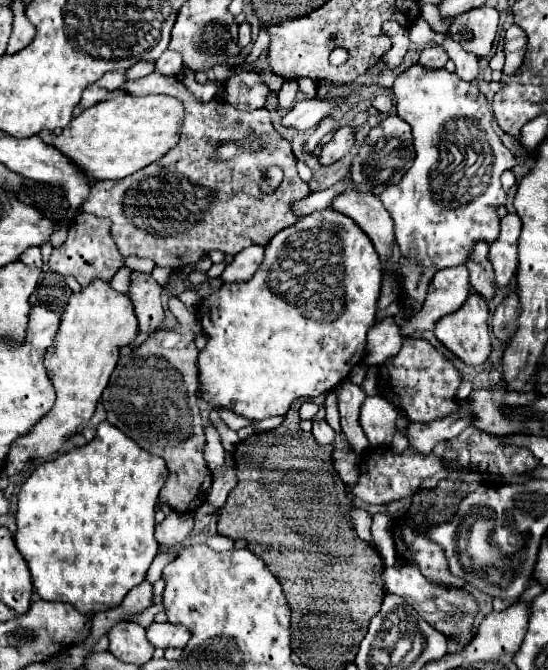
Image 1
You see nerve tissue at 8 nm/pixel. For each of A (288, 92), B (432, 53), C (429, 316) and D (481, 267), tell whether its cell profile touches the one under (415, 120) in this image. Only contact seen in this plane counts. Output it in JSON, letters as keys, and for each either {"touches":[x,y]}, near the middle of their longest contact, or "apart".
{"A":"apart","B":{"touches":[428,68]},"C":{"touches":[430,282]},"D":{"touches":[473,248]}}

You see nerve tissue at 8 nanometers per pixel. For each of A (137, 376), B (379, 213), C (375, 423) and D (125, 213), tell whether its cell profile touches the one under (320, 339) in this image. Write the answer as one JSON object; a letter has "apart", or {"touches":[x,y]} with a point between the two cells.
{"A":{"touches":[197,373]},"B":{"touches":[361,230]},"C":"apart","D":{"touches":[281,230]}}

